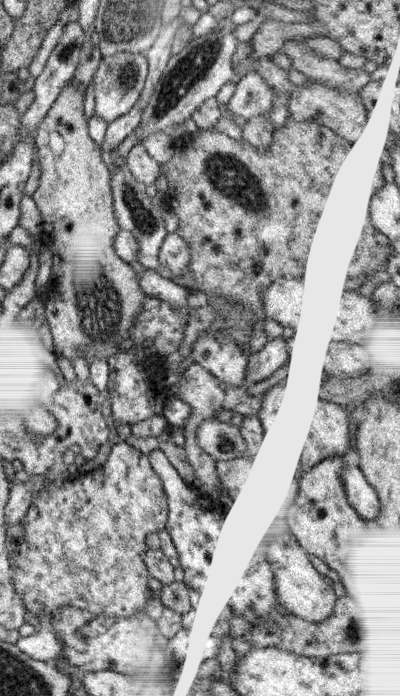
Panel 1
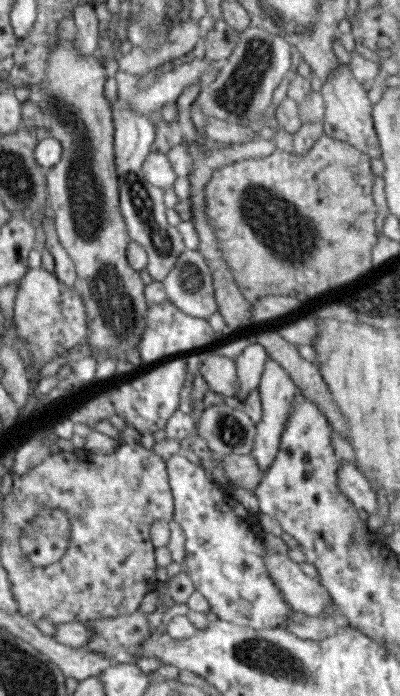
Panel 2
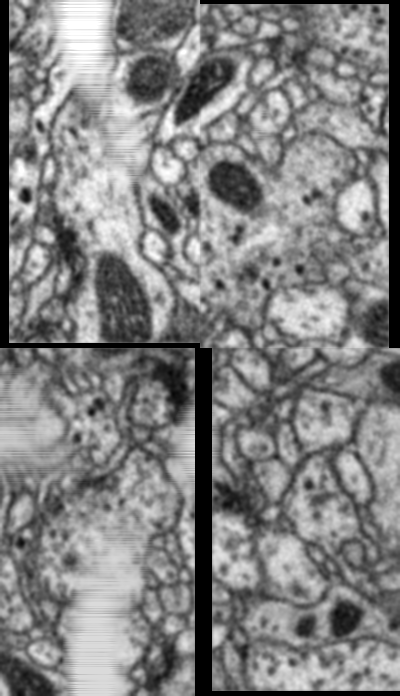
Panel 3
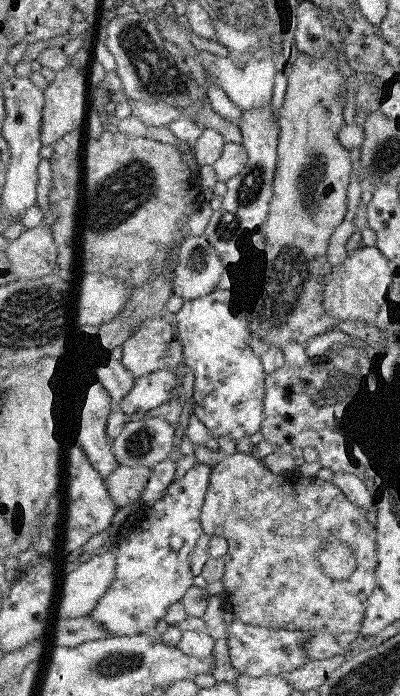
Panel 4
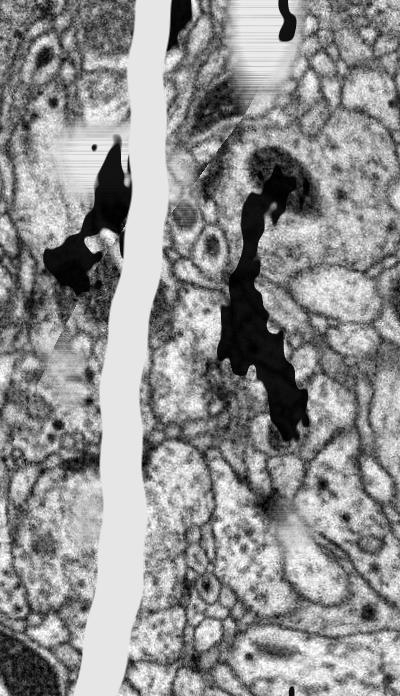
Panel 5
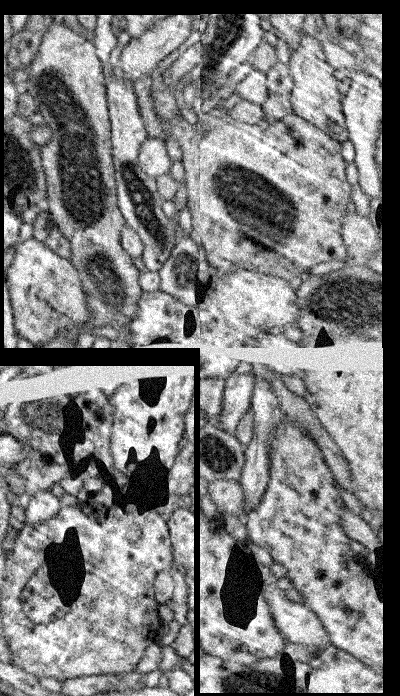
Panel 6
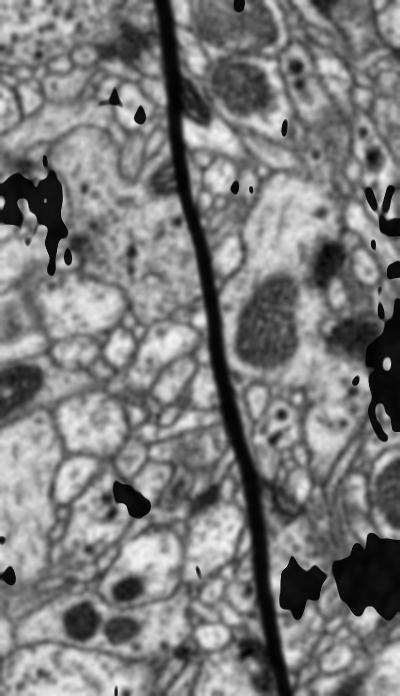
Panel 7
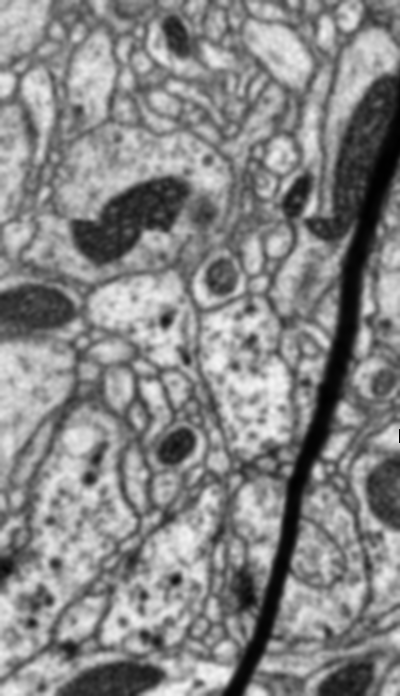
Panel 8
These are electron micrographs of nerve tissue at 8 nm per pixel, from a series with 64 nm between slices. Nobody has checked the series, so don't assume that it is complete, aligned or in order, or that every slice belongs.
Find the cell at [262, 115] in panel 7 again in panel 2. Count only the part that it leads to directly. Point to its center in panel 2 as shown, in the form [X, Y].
[164, 89]

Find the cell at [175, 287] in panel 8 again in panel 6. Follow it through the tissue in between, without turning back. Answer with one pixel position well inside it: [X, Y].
[253, 303]

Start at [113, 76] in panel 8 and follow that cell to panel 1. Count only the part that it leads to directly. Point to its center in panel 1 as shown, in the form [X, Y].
[342, 110]

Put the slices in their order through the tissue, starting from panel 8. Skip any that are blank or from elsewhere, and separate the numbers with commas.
8, 6, 2, 4, 5, 1, 3, 7

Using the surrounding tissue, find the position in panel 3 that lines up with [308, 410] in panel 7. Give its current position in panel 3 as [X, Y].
[66, 408]

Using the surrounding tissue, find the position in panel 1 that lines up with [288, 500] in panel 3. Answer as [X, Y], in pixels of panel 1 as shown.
[294, 511]

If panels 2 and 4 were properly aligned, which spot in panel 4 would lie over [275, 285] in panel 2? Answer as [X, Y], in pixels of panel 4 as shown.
[114, 262]

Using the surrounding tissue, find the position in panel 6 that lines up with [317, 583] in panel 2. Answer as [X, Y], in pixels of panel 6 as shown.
[306, 607]

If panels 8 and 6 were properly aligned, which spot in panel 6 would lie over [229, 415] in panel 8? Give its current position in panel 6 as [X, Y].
[166, 444]

